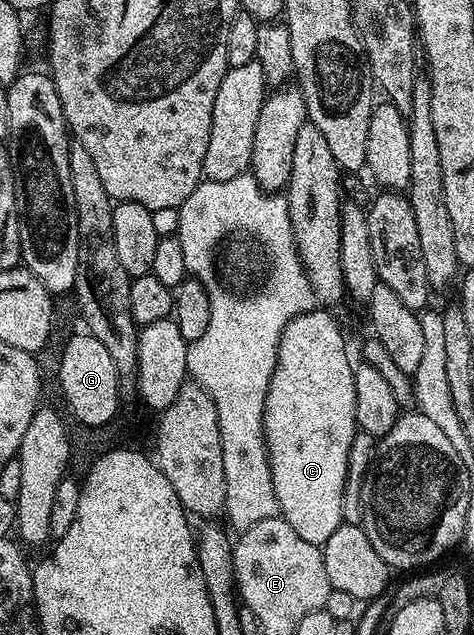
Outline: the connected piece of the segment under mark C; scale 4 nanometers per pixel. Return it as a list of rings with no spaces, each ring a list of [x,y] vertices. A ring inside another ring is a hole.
[[[316,308],[297,316],[285,328],[285,332],[279,338],[279,359],[275,365],[271,382],[267,385],[265,408],[263,409],[263,439],[267,445],[267,459],[271,469],[273,492],[277,496],[277,504],[279,505],[279,514],[293,527],[293,532],[297,532],[297,536],[309,540],[309,544],[317,547],[322,547],[323,543],[329,540],[329,536],[336,532],[340,523],[343,522],[343,489],[349,475],[347,465],[351,462],[351,445],[355,442],[355,434],[357,435],[355,421],[357,397],[354,392],[353,359],[351,360],[350,356],[347,355],[347,342],[343,339],[343,330],[339,327],[338,320],[331,314],[334,313],[330,309]]]

